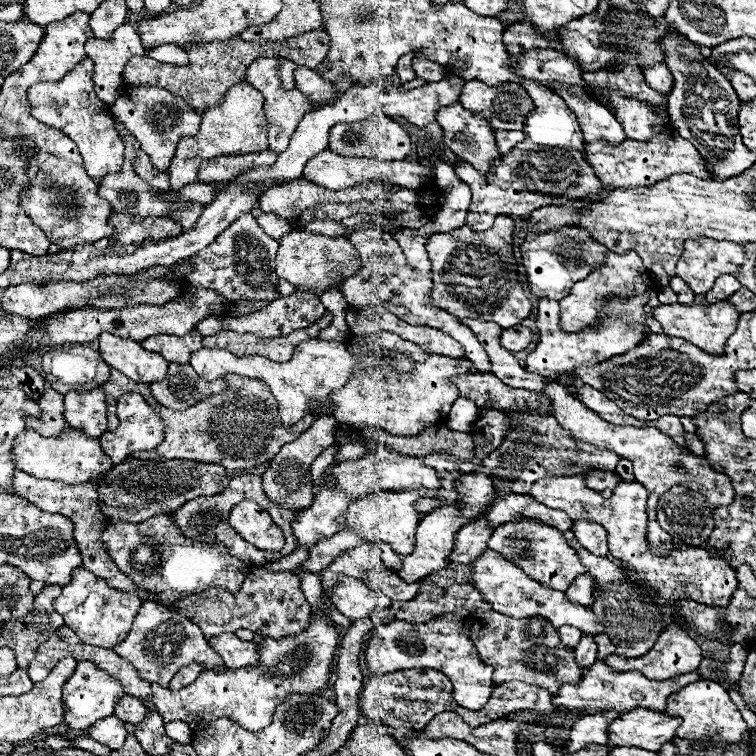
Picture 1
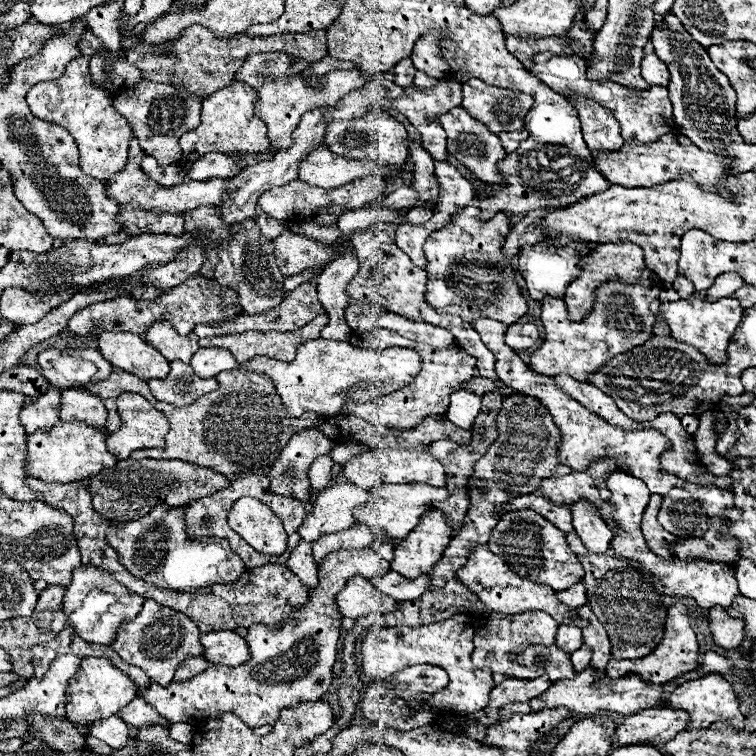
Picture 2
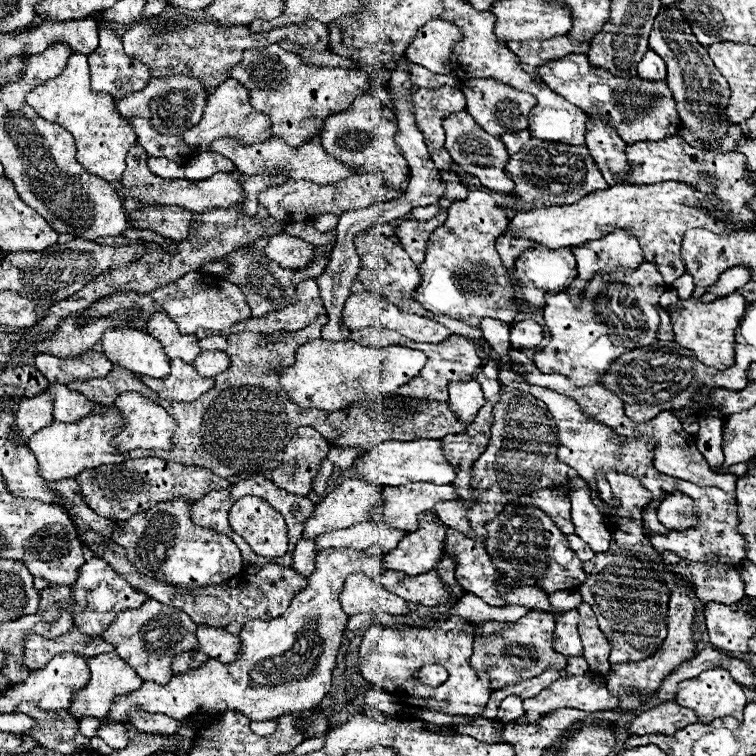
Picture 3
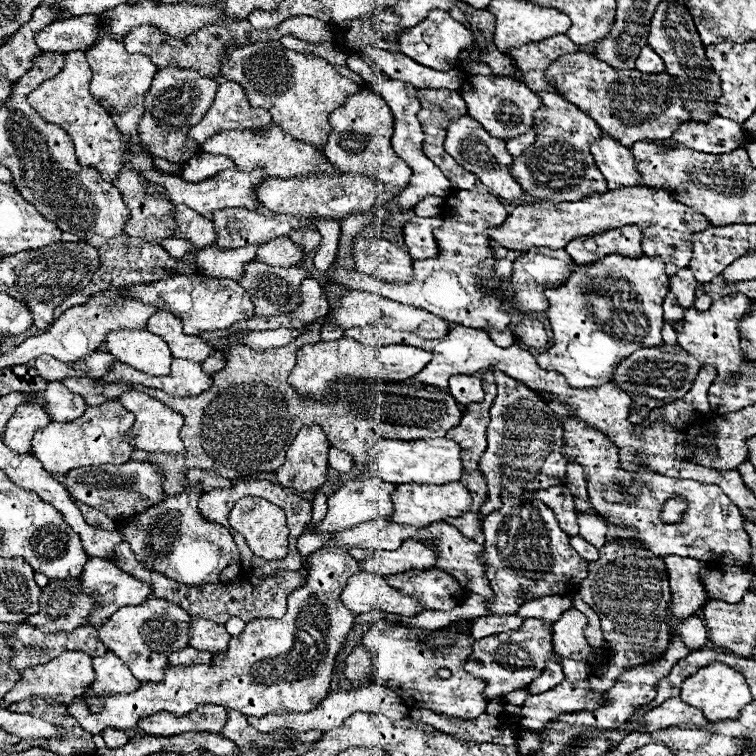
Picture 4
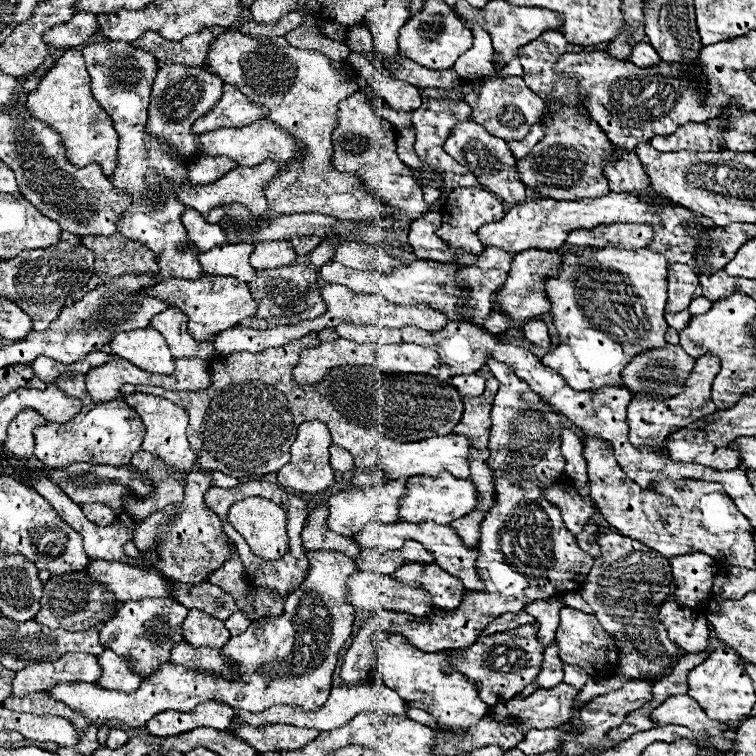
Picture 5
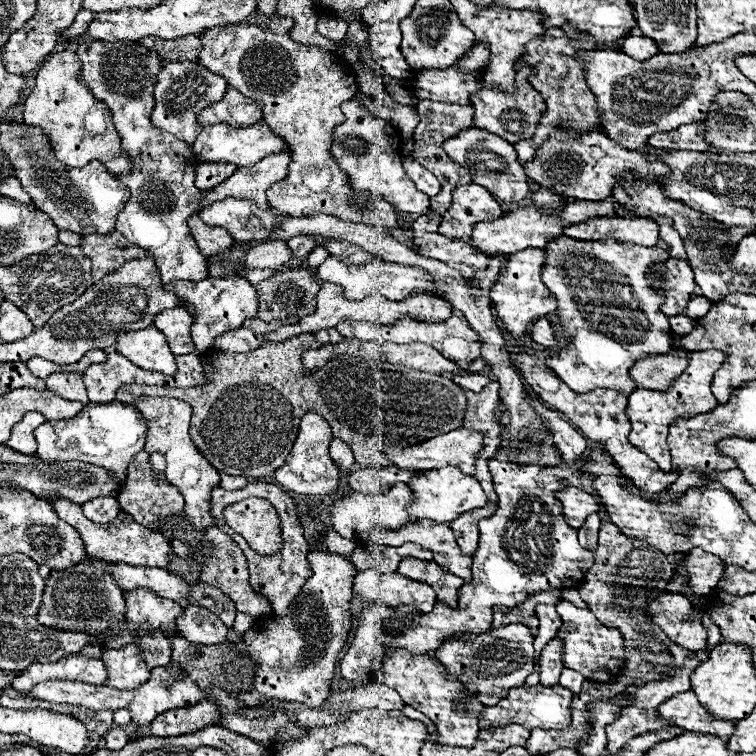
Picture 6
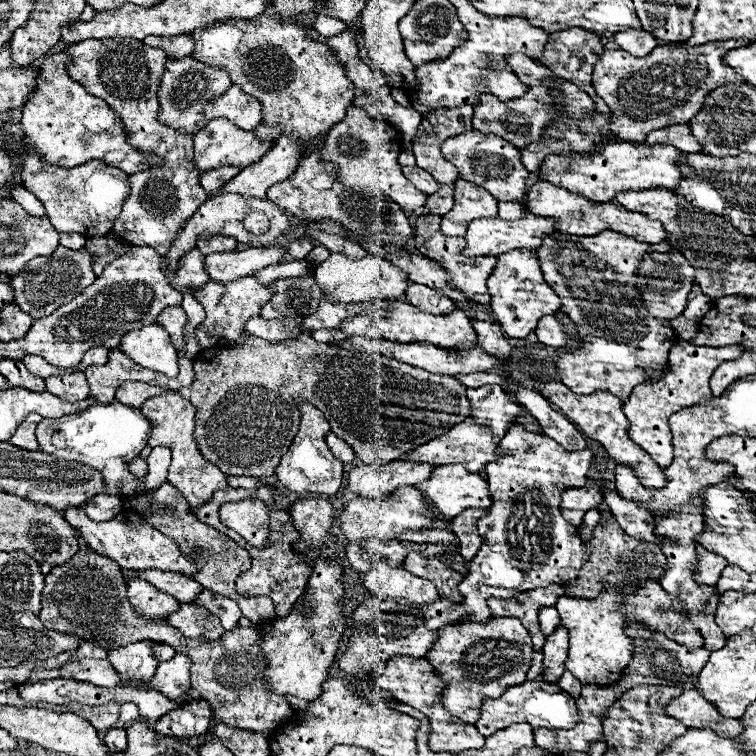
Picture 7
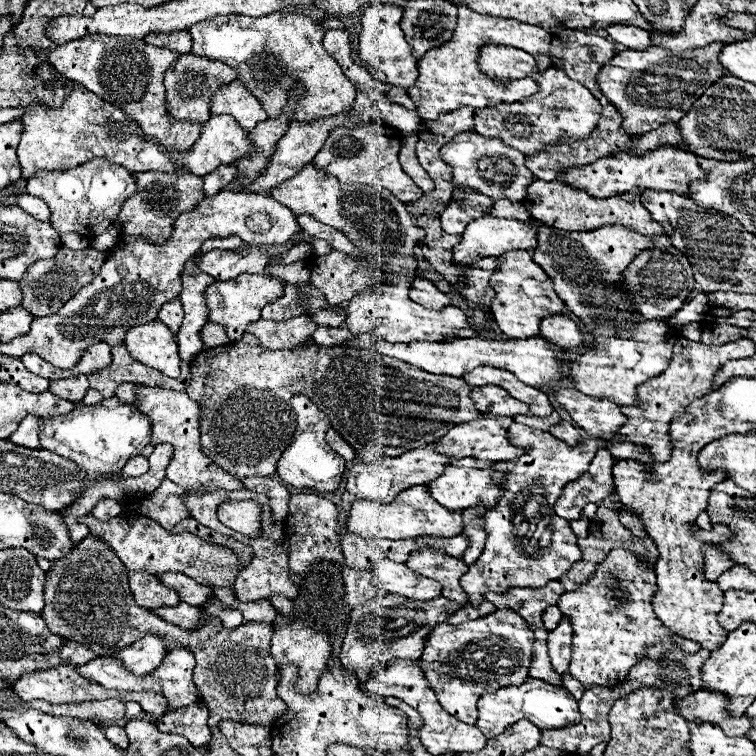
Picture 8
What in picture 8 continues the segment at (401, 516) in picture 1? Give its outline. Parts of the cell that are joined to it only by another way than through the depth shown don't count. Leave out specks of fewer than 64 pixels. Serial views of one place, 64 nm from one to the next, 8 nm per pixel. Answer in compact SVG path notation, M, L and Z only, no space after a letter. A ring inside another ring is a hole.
M460 458L456 462L452 462L452 466L446 466L446 470L440 478L430 482L432 496L442 506L448 506L448 510L464 510L464 508L478 506L478 504L494 506L498 502L498 498L504 494L506 486L492 482L492 476L498 474L496 468L494 468L496 462L492 462L488 468L476 468L474 462L476 462L476 458Z

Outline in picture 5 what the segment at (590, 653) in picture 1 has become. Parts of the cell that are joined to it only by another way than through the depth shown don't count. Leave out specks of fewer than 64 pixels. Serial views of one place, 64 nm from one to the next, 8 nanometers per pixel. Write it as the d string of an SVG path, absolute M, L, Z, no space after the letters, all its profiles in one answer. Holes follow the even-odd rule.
M564 664L564 678L563 682L574 686L576 690L580 690L588 680L588 674L584 674L584 670L578 666Z

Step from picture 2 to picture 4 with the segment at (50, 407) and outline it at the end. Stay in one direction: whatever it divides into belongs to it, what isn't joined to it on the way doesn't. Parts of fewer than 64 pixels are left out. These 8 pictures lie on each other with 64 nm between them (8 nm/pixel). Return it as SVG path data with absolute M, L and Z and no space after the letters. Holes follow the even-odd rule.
M18 406L16 414L8 420L4 432L4 444L18 454L30 454L30 442L36 428L44 428L50 424L48 414L40 406Z

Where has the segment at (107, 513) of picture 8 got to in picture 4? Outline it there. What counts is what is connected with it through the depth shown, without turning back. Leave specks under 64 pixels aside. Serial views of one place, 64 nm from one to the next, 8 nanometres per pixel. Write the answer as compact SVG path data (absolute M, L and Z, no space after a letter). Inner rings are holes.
M76 502L76 506L78 506L78 510L84 514L84 518L86 518L86 522L88 522L90 526L104 528L104 530L114 530L116 522L114 522L112 518L108 518L102 510L96 510L96 508L86 506L86 504L80 504L80 502Z

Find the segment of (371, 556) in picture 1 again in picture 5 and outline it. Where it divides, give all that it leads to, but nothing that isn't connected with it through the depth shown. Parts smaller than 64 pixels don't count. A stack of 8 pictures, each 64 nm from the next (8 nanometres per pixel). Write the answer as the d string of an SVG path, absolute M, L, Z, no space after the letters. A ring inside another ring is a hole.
M334 550L308 552L308 560L308 578L302 582L300 590L288 596L284 614L280 618L266 616L252 620L244 634L232 636L224 646L224 656L240 666L240 680L198 674L168 662L158 666L156 674L144 678L140 688L132 694L106 690L84 682L60 682L46 694L74 710L86 712L88 722L120 718L132 728L144 728L148 718L166 710L194 710L206 700L224 702L232 708L242 708L248 712L260 712L276 704L302 706L306 710L320 708L332 688L332 672L338 660L338 652L352 632L354 608L348 602L346 578L358 572L358 568L352 558Z

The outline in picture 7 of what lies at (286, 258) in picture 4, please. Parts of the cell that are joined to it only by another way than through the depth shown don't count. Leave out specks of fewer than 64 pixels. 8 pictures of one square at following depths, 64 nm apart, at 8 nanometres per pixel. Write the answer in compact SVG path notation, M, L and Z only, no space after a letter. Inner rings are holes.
M258 246L258 248L246 248L240 252L228 252L228 254L208 254L204 258L204 268L216 282L232 282L242 276L252 276L260 272L266 266L278 264L286 254L286 248L276 246Z

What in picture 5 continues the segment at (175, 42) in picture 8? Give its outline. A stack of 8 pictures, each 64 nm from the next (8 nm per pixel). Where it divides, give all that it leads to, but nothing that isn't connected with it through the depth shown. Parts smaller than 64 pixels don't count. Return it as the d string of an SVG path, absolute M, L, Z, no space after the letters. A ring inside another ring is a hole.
M208 28L190 34L188 38L178 42L166 42L158 34L144 34L144 38L138 38L136 42L132 42L132 46L148 50L162 64L188 64L188 66L206 68L208 42L212 42L212 38L220 34L220 30L224 28Z

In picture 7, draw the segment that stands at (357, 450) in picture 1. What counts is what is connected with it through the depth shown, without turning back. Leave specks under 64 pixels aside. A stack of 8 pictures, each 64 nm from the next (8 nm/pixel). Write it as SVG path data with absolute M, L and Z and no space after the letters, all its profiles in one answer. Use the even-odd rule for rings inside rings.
M330 432L330 434L326 436L326 442L328 442L332 454L336 454L336 458L340 458L344 464L348 464L348 462L352 462L352 460L356 458L354 452L350 450L350 446L348 446L344 440L340 440L334 432Z

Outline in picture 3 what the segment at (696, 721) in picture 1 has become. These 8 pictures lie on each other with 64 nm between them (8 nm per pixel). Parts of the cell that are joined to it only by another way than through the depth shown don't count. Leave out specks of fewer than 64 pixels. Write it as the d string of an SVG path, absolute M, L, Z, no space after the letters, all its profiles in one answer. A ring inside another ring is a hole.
M712 668L712 670L704 670L696 678L680 682L676 702L680 702L680 706L688 706L688 708L696 710L696 714L700 714L700 722L708 724L708 722L712 722L716 718L724 718L724 716L740 718L740 710L746 706L748 700L746 700L744 688L730 676L728 670Z

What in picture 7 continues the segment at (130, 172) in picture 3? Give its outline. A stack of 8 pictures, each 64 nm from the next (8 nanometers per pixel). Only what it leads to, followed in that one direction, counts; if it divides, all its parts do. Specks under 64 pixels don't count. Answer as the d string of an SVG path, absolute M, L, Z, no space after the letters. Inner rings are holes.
M280 136L276 146L256 164L242 168L242 172L224 184L218 192L234 192L254 198L266 198L266 190L280 180L286 180L296 172L300 164L300 156L306 152L306 144L292 140L290 136Z

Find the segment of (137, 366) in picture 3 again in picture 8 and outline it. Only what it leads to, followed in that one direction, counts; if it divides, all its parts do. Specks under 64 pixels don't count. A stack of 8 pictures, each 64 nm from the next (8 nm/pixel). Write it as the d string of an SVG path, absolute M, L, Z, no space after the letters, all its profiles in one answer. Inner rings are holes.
M148 322L126 332L124 346L138 362L160 370L170 378L180 376L180 358L176 336L164 322Z

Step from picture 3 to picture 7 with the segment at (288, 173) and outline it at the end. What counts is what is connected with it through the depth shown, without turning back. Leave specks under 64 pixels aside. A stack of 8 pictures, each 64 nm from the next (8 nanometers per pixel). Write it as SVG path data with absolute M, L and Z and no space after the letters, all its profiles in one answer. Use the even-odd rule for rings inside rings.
M212 118L196 134L196 154L192 158L192 164L196 166L196 170L200 174L208 172L208 170L214 170L214 168L220 168L220 166L246 168L246 166L258 162L274 144L276 142L260 142L256 138L256 130L242 130L226 118Z

